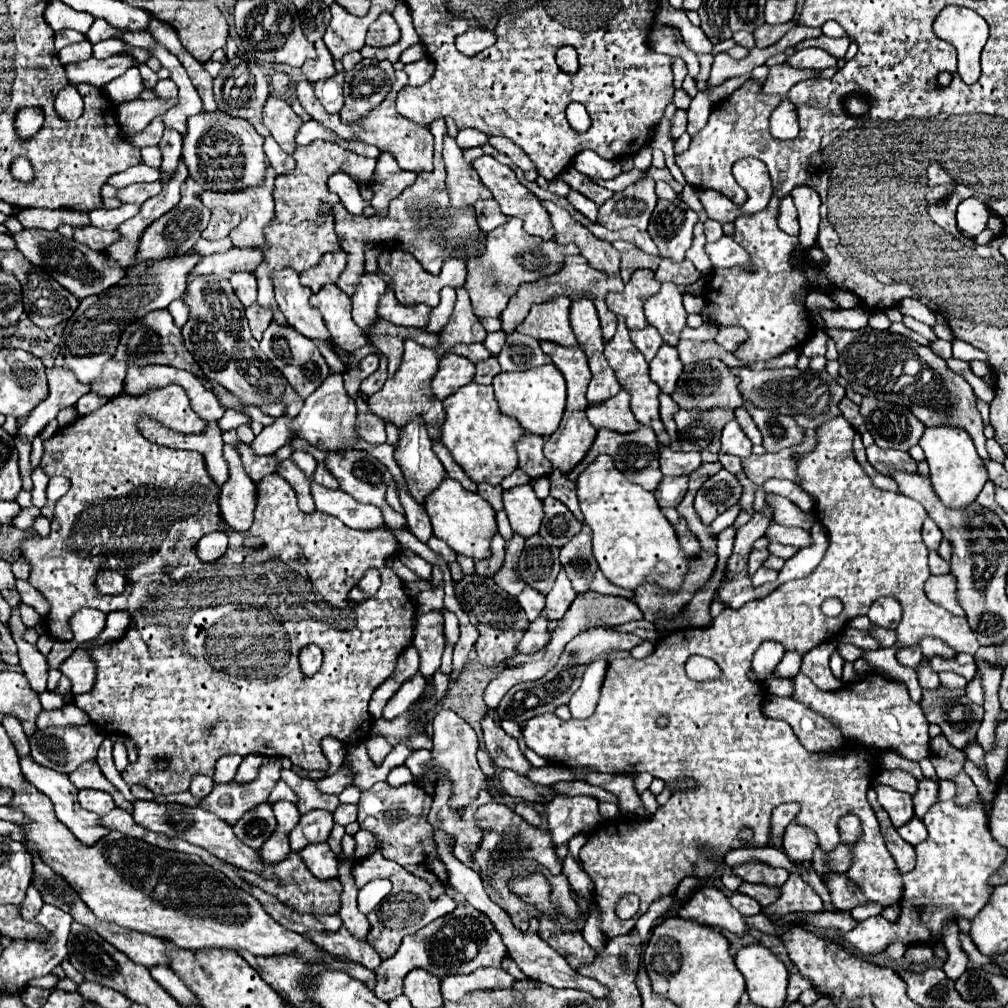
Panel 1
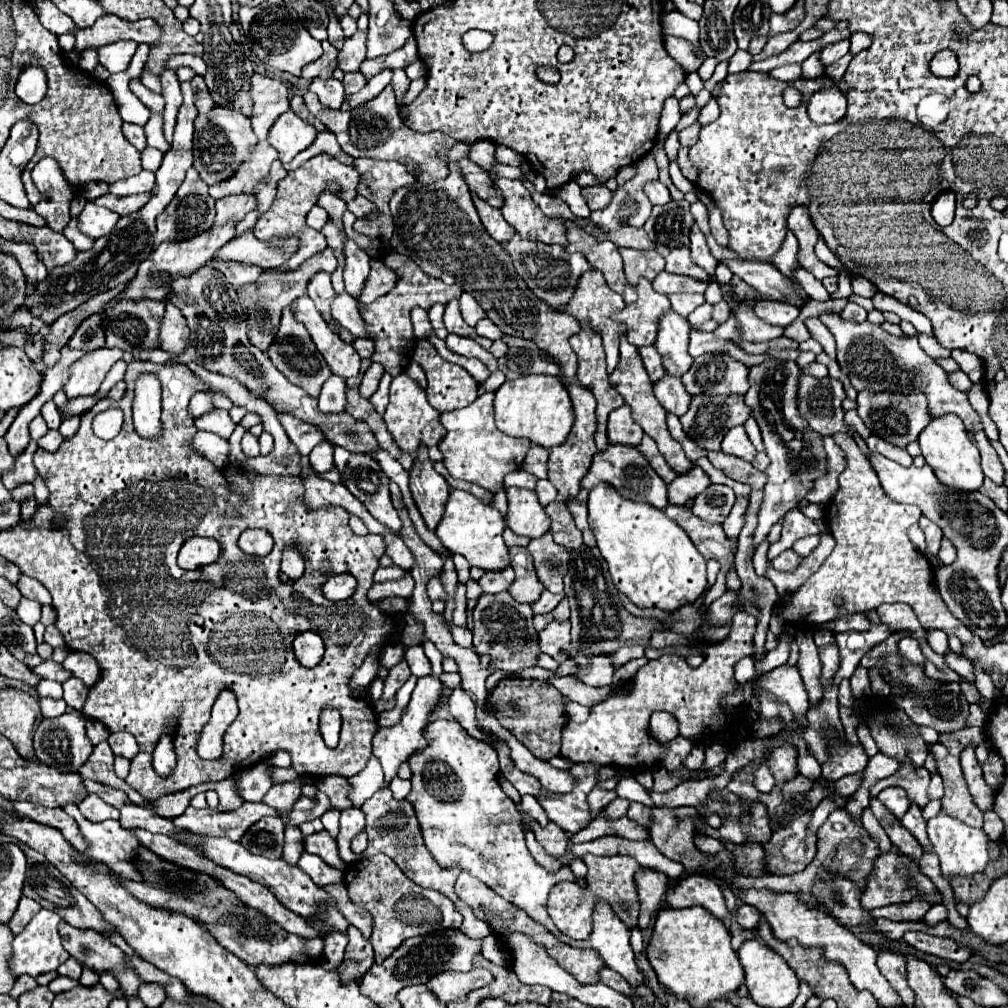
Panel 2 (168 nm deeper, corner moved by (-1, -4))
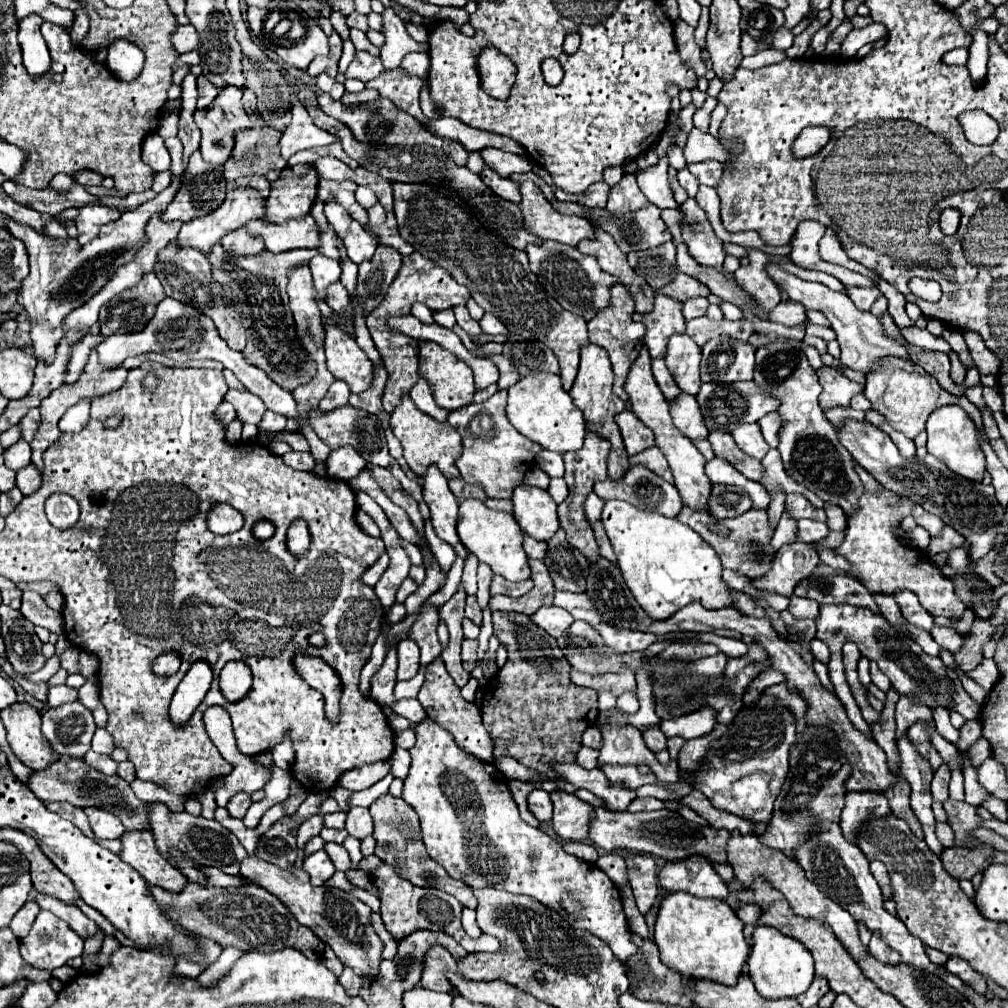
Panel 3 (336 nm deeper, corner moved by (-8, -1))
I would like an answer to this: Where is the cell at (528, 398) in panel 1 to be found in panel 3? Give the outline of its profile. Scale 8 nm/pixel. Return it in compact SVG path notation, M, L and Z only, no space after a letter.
M537 373L521 377L513 387L509 387L507 419L521 435L539 443L543 449L557 451L561 455L567 451L581 449L587 433L587 423L581 409L573 405L571 395L563 389L561 379L555 373Z

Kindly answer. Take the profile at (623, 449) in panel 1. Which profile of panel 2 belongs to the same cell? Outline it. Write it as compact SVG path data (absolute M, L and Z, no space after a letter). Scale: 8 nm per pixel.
M610 444L606 452L598 452L594 456L594 462L588 470L588 474L582 478L582 488L592 490L594 486L598 486L598 482L604 484L612 484L626 500L634 500L634 502L646 502L658 510L664 510L668 506L668 494L666 494L666 484L660 480L660 476L650 468L650 464L646 462L646 458L642 458L642 454L638 452L638 448L632 446L614 446Z

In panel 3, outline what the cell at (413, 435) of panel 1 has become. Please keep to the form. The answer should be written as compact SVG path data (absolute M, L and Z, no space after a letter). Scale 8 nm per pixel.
M431 465L423 475L423 499L431 509L431 523L435 527L435 533L445 543L453 545L457 549L457 555L465 559L467 551L455 531L459 503L447 485L447 477L439 471L437 465Z

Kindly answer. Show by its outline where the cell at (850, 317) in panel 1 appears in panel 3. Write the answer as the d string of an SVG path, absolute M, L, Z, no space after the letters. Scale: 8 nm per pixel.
M847 289L847 295L851 297L857 309L869 311L871 305L881 297L881 291L879 289Z

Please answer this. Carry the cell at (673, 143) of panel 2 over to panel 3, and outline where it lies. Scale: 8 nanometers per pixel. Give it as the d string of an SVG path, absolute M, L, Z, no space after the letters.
M673 147L673 149L669 149L669 165L671 165L673 169L683 169L683 167L687 165L681 147Z

